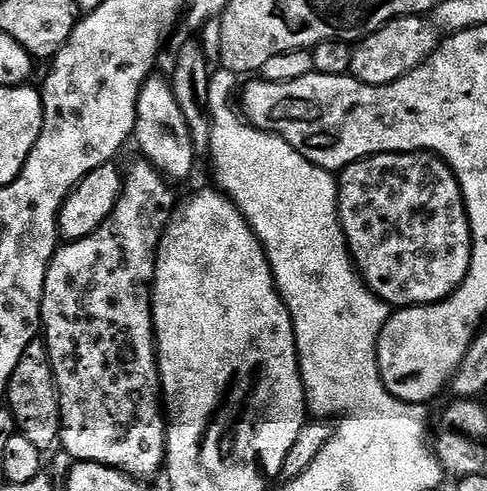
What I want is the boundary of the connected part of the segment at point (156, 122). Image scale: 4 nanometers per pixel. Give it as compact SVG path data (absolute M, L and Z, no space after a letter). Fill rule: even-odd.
M152 74L139 87L133 140L134 143L139 143L139 148L143 151L142 159L152 164L158 172L162 172L168 181L183 180L194 170L197 159L195 143L191 141L191 131L185 122L185 114L181 114L181 106L177 106L171 81L166 75Z

